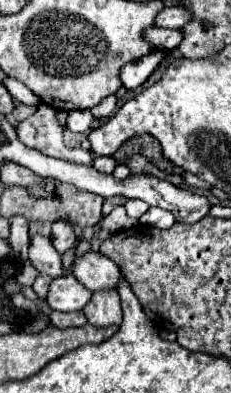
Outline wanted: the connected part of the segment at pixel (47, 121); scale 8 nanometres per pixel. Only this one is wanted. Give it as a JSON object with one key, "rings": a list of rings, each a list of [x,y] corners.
{"rings":[[[43,102],[39,104],[37,112],[23,120],[17,126],[19,140],[33,150],[39,150],[47,156],[53,158],[71,158],[75,162],[83,164],[93,164],[93,158],[81,158],[81,150],[71,150],[65,148],[63,144],[63,126],[57,118],[57,112],[51,106],[45,106]]]}

